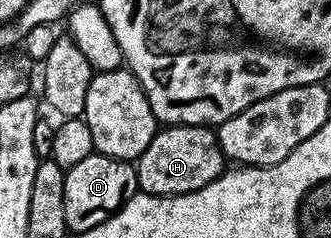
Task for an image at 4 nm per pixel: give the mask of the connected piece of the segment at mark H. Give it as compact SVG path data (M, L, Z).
M165 125L151 145L135 160L137 185L142 195L186 195L203 189L226 170L227 160L213 127Z

